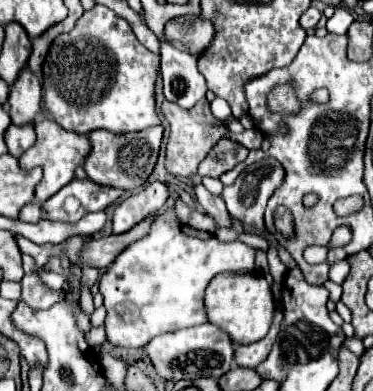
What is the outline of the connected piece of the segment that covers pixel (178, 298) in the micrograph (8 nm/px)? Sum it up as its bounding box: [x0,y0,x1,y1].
[99,208,255,348]

